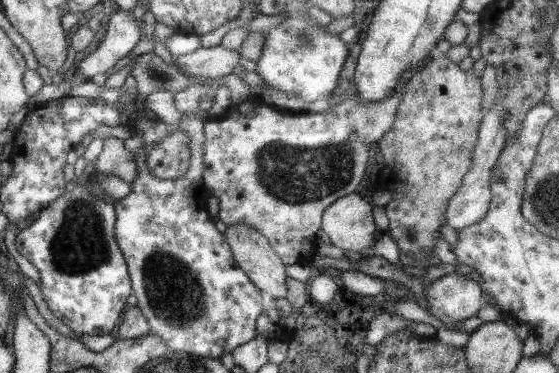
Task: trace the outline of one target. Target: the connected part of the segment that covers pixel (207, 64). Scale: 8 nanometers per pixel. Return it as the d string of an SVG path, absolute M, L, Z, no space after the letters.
M220 45L212 48L199 46L191 53L173 57L171 63L177 63L176 68L187 75L219 79L233 73L233 68L240 63L241 58L240 50L231 51Z

